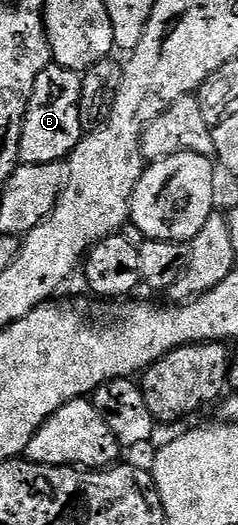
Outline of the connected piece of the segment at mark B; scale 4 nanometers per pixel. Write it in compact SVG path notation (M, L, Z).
M50 62L43 73L35 80L35 89L31 89L31 101L21 130L19 141L20 162L31 165L47 165L68 160L69 155L83 138L79 121L79 93L81 75L78 72Z

